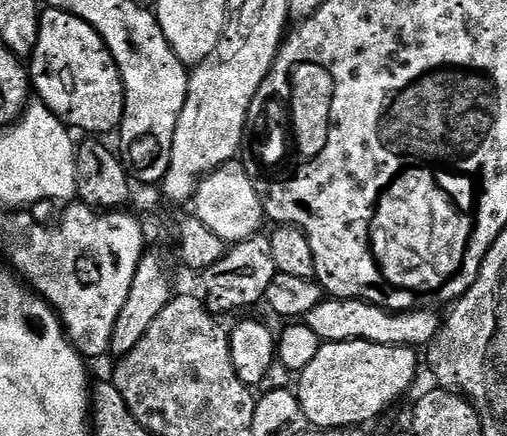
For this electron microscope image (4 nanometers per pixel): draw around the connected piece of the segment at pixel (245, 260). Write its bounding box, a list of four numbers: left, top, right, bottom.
[200,236,277,314]

